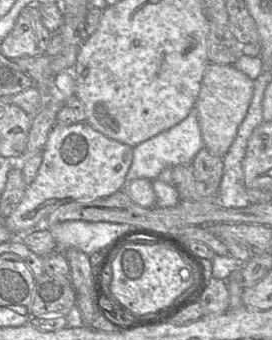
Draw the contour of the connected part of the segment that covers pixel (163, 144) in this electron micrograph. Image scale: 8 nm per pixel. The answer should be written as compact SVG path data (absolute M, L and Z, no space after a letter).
M194 105L183 121L133 148L133 161L126 175L126 182L140 178L155 180L167 167L192 164L197 153L204 147L198 111Z

